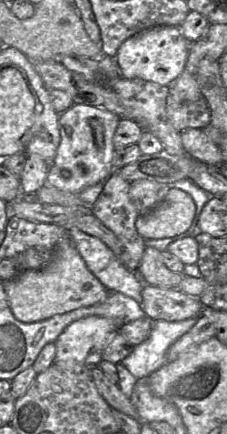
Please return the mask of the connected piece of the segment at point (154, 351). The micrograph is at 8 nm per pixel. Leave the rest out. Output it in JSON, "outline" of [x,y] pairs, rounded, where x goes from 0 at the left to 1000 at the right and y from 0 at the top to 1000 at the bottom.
{"outline":[[[868,733],[802,740],[678,740],[652,779],[590,800],[568,820],[529,836],[608,876],[652,871],[736,834],[753,795],[819,770]]]}

